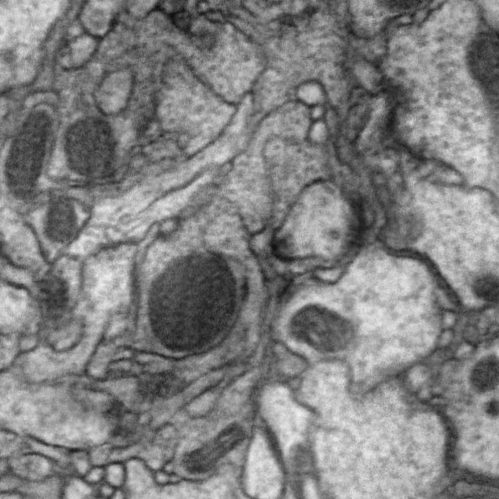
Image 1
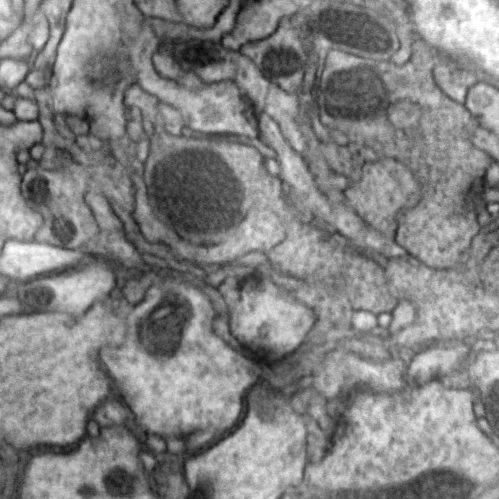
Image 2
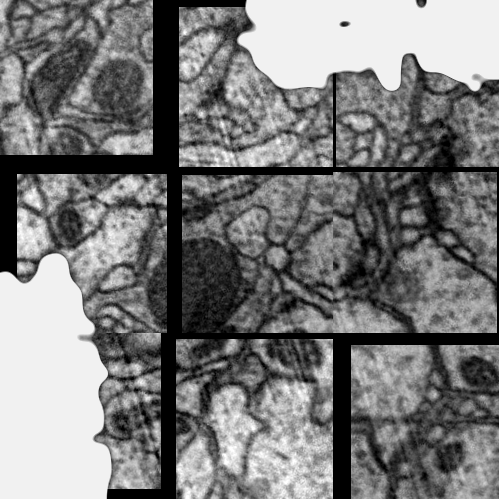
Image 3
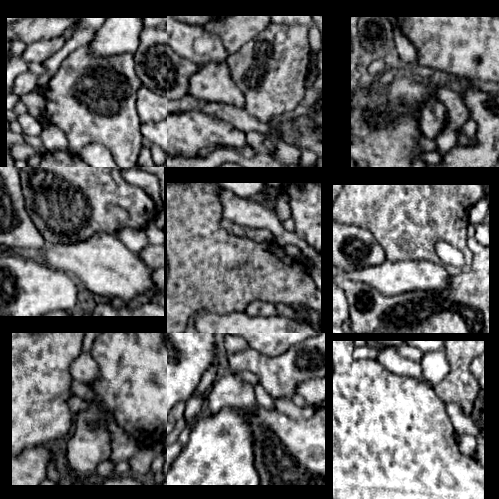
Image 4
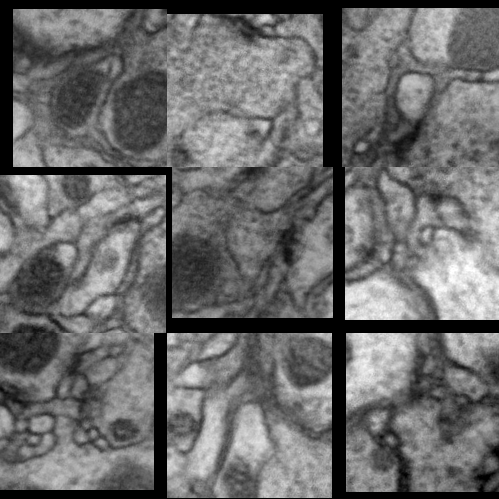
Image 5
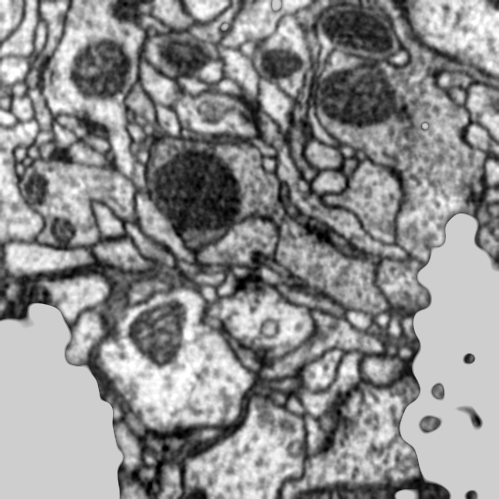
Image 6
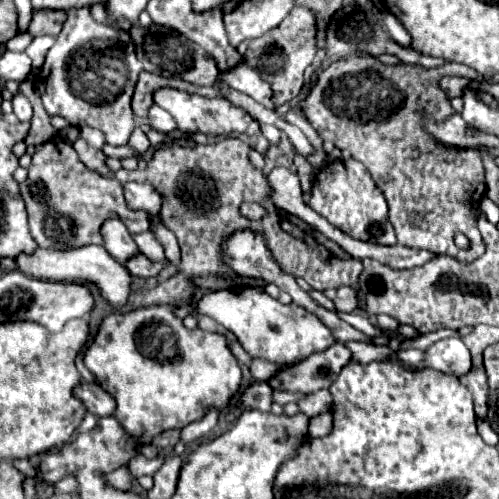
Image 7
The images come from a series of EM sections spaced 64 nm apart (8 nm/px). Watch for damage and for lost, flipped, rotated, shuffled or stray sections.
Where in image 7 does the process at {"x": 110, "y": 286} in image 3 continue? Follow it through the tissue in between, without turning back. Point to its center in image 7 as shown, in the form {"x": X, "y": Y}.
{"x": 160, "y": 120}

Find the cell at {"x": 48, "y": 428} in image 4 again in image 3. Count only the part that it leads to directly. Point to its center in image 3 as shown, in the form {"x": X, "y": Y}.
{"x": 311, "y": 482}

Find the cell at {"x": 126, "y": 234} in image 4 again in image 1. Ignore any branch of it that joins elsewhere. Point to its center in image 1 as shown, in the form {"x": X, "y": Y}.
{"x": 204, "y": 403}

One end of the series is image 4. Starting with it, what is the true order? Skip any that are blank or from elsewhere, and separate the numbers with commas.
4, 7, 5, 6, 2, 1, 3

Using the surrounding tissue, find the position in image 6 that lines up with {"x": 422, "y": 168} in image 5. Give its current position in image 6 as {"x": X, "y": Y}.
{"x": 357, "y": 387}

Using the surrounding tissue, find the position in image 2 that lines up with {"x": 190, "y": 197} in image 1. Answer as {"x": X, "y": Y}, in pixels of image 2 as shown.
{"x": 303, "y": 191}

